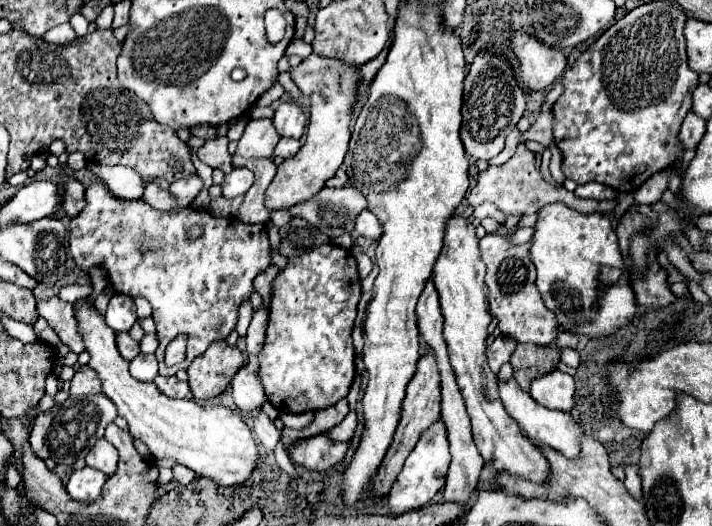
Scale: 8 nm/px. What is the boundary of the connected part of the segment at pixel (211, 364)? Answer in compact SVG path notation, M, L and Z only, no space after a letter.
M225 340L213 342L187 368L189 386L195 398L219 396L243 364L243 352Z

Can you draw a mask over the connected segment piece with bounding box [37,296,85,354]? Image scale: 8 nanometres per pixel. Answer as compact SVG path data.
M53 296L47 302L37 302L39 316L43 316L49 326L55 324L55 332L59 334L61 342L67 344L75 354L81 354L85 350L83 338L77 332L77 316L75 316L75 304L63 302L57 296Z

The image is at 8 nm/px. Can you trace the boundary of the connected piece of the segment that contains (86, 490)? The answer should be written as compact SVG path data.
M81 468L75 470L67 482L67 492L77 502L95 502L103 496L103 486L107 476L95 468Z

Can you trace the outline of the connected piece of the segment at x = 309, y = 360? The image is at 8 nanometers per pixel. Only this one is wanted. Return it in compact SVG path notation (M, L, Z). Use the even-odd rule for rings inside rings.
M321 244L311 252L287 258L287 266L279 270L271 284L269 324L265 332L265 346L257 354L257 376L265 388L267 400L279 412L317 412L329 408L347 396L355 376L355 348L351 330L361 298L361 284L357 276L355 258L349 250L333 244Z

